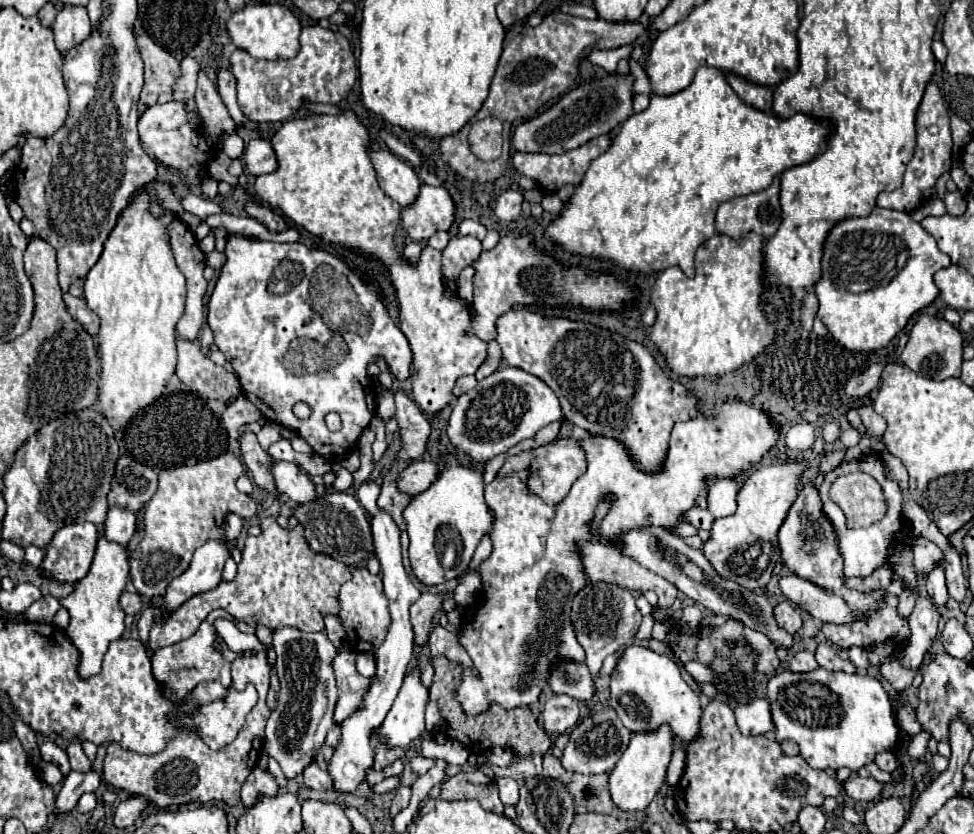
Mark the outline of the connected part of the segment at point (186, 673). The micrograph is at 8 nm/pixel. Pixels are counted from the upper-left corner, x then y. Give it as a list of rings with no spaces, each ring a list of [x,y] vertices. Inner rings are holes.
[[[202,621],[202,625],[198,627],[198,631],[188,637],[186,641],[172,645],[172,647],[162,647],[158,651],[154,651],[152,655],[152,671],[154,677],[166,685],[166,689],[170,691],[172,699],[186,699],[186,695],[202,681],[218,681],[224,687],[232,685],[232,677],[230,677],[230,663],[212,649],[216,641],[216,631],[214,625],[208,621]],[[192,645],[192,647],[190,647]]]

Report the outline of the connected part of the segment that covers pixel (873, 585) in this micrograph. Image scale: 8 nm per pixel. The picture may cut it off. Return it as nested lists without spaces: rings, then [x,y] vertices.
[[[878,567],[872,575],[864,577],[864,579],[848,579],[848,587],[858,589],[858,591],[874,591],[874,589],[884,589],[890,585],[890,577],[892,577],[892,567]]]

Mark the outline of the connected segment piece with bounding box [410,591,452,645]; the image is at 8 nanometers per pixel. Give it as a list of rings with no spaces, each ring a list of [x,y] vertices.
[[[422,593],[420,599],[410,607],[410,621],[414,627],[414,635],[416,635],[416,645],[424,645],[428,639],[428,631],[432,625],[434,615],[442,609],[442,603],[446,597],[450,597],[452,593]]]

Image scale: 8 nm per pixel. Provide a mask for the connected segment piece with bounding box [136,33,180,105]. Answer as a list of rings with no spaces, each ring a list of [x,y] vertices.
[[[146,33],[136,35],[144,59],[144,87],[140,93],[140,101],[144,105],[154,105],[160,93],[172,93],[172,87],[180,77],[180,61],[158,47]]]

